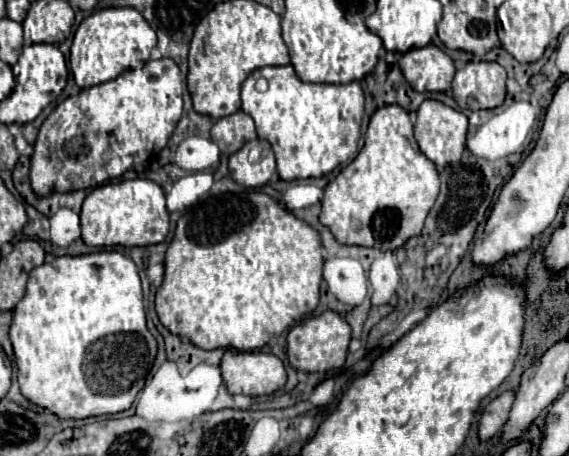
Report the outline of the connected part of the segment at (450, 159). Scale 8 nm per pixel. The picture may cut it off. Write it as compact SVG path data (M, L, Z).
M424 100L416 112L414 138L422 154L436 166L454 164L462 158L464 144L466 144L466 130L468 130L468 118L462 112L456 112L438 100Z

